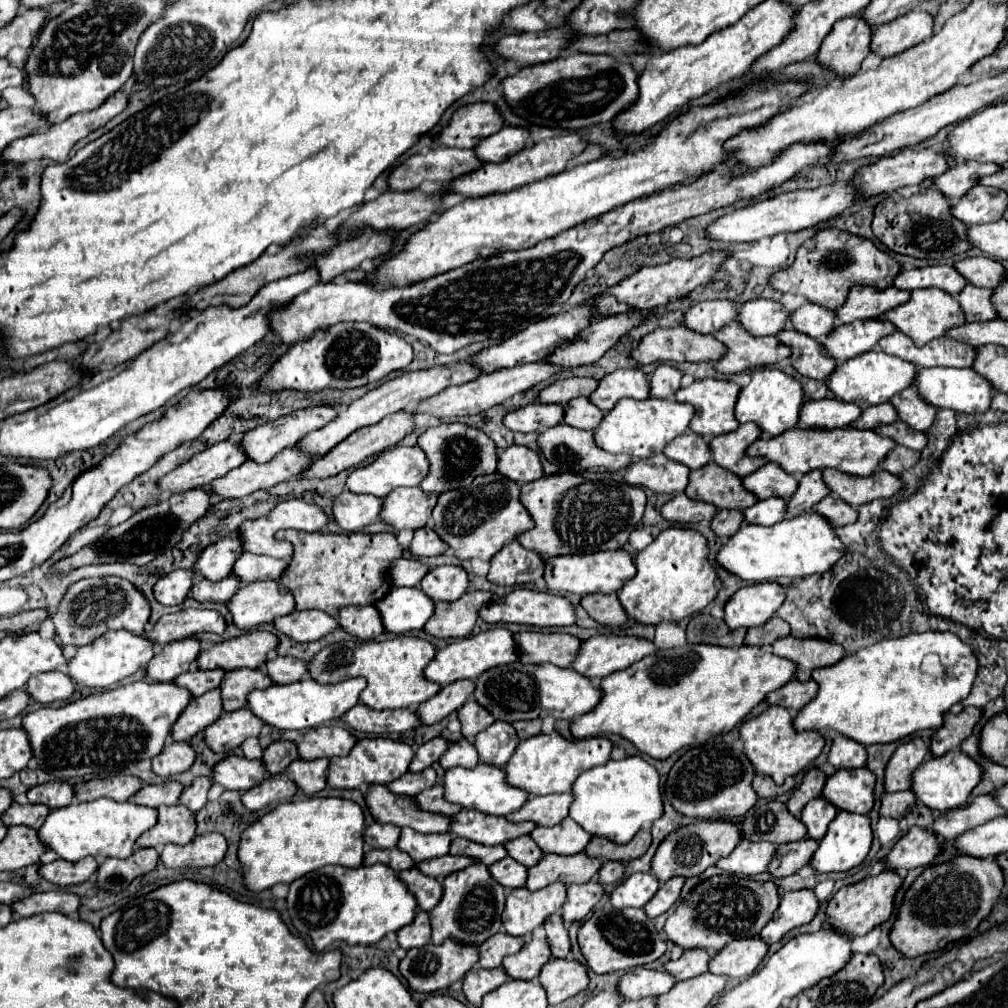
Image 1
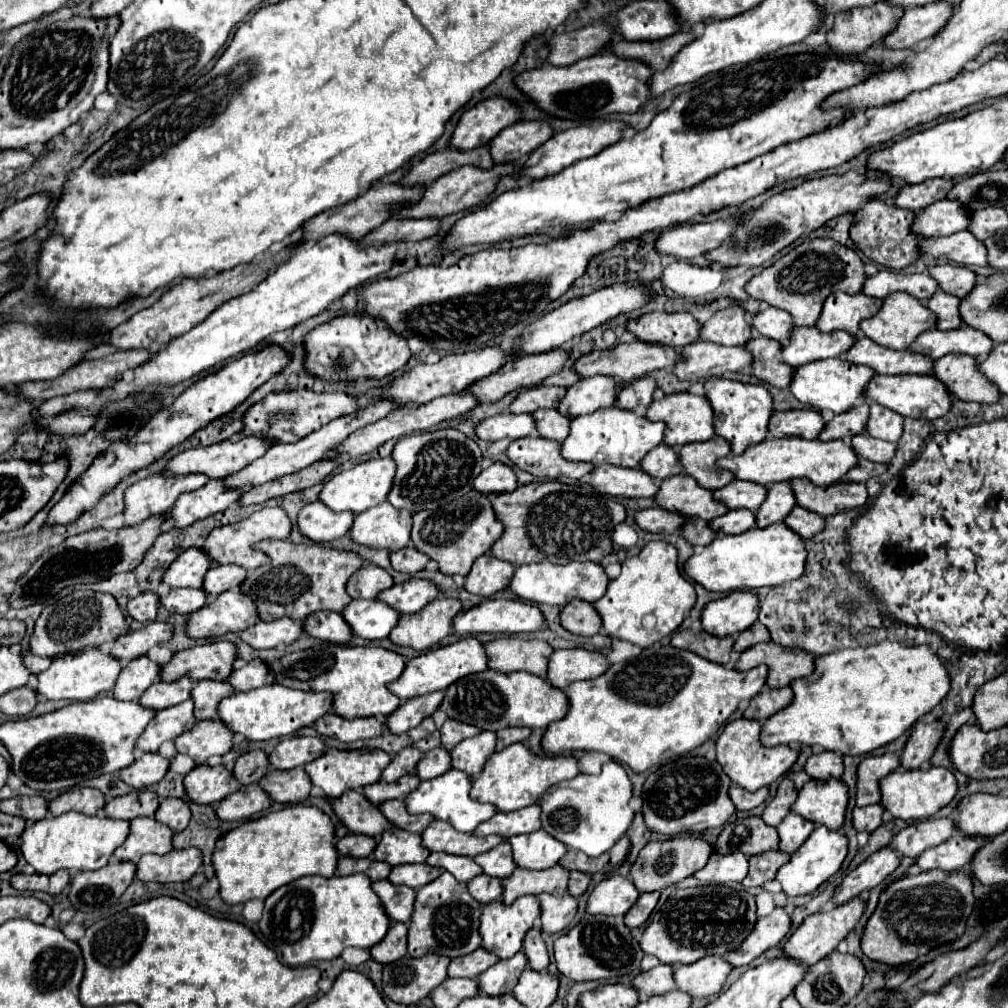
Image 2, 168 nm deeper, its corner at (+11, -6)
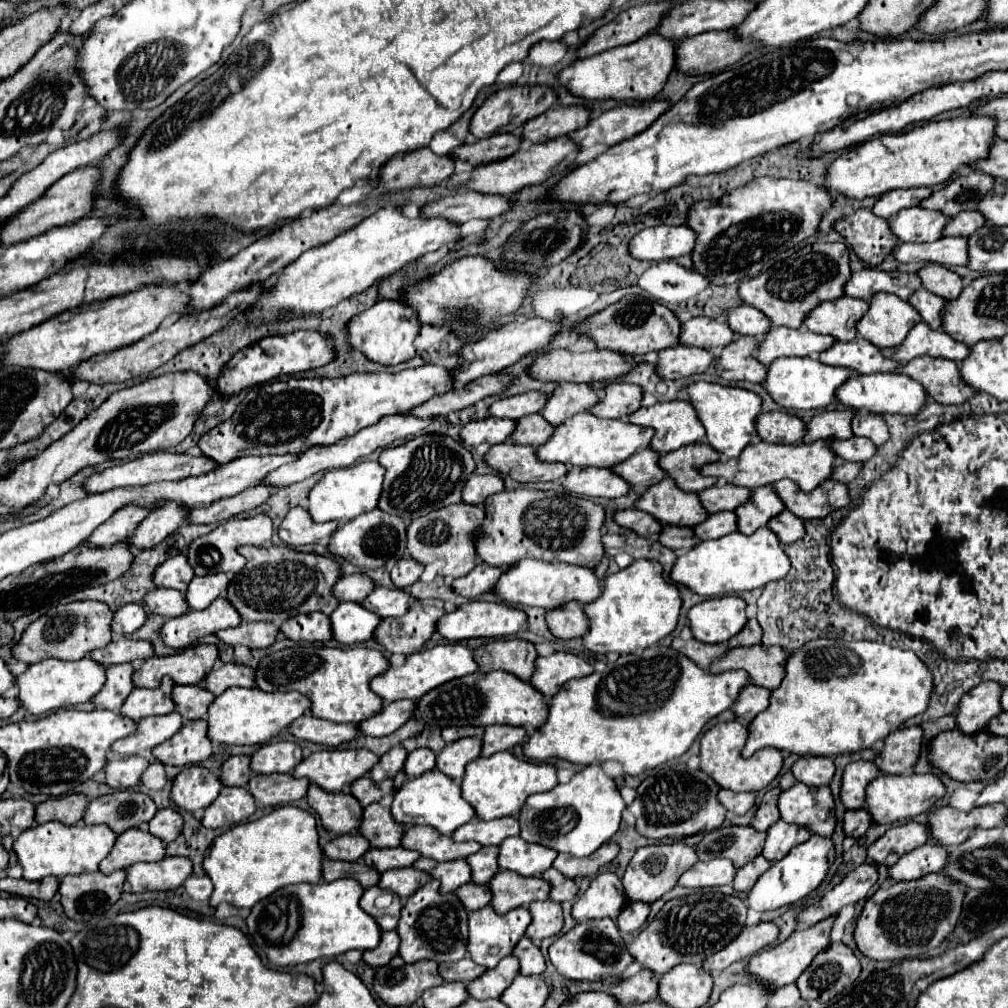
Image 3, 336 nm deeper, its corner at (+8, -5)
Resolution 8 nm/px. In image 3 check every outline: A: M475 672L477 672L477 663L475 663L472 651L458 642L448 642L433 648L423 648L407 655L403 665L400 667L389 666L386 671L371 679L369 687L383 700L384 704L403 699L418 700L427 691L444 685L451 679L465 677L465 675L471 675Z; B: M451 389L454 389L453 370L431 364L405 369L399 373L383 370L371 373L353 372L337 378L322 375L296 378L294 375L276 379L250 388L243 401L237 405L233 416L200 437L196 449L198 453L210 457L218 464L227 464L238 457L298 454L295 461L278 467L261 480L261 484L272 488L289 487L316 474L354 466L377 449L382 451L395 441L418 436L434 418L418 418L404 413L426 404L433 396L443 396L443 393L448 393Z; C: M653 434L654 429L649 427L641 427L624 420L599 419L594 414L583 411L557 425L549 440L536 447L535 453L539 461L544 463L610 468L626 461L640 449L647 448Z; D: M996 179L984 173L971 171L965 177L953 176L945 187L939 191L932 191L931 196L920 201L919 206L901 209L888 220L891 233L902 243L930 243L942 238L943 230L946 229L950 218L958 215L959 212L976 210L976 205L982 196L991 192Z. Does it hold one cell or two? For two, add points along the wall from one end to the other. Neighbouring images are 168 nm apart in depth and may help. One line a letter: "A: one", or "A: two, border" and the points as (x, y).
A: one
B: two, border (403, 414), (385, 415), (373, 424), (360, 428), (333, 444), (313, 445), (298, 454)
C: one
D: two, border (917, 206), (940, 211), (950, 217)

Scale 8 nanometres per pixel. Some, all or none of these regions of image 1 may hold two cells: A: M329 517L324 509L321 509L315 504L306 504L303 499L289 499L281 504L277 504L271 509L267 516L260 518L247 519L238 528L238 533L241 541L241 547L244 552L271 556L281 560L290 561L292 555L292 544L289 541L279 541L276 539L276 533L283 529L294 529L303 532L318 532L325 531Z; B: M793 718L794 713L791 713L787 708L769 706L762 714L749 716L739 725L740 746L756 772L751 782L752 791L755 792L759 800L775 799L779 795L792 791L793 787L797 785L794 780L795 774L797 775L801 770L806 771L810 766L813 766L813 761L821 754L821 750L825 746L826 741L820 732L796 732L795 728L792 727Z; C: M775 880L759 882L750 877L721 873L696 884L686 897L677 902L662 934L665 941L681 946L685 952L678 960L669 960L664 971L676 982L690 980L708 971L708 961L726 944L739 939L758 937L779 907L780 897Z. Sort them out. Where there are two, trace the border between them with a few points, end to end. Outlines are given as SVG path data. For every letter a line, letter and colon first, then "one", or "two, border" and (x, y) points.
A: one
B: two, border (756, 774), (766, 775), (779, 784), (788, 776), (793, 777)
C: two, border (685, 950), (691, 947), (701, 947), (711, 955)

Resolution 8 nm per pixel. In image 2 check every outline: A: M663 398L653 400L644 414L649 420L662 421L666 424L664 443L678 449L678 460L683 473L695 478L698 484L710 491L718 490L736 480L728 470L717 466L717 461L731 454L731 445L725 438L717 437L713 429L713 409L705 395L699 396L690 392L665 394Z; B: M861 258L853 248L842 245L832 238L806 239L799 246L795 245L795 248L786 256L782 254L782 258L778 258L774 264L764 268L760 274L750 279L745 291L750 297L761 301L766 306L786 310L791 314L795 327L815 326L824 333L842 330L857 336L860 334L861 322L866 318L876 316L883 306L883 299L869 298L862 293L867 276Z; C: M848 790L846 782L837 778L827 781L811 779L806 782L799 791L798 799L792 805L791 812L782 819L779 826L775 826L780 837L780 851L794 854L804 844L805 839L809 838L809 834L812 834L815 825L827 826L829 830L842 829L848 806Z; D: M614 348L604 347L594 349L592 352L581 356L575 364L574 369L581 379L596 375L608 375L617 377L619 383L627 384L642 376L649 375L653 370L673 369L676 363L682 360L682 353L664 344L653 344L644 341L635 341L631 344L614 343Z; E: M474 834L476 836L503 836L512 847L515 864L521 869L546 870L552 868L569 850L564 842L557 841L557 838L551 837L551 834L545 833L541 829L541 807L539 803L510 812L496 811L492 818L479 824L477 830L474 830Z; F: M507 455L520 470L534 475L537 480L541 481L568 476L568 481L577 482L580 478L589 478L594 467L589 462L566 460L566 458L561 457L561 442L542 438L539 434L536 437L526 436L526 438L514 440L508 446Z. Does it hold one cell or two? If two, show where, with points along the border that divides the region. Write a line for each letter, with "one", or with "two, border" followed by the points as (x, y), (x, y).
A: two, border (716, 437), (685, 443), (678, 450)
B: two, border (861, 293), (850, 294), (841, 290), (831, 293), (824, 300), (815, 325)
C: two, border (791, 812), (798, 813), (815, 824)
D: one
E: two, border (540, 829), (529, 833), (511, 835), (506, 839)
F: one

